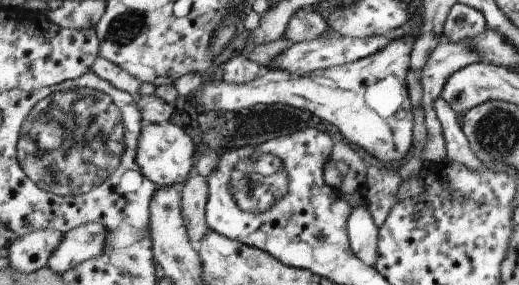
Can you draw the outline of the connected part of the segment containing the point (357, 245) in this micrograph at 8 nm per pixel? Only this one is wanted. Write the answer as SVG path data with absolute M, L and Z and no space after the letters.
M354 208L348 220L352 251L369 266L377 265L379 258L379 224L366 208Z

